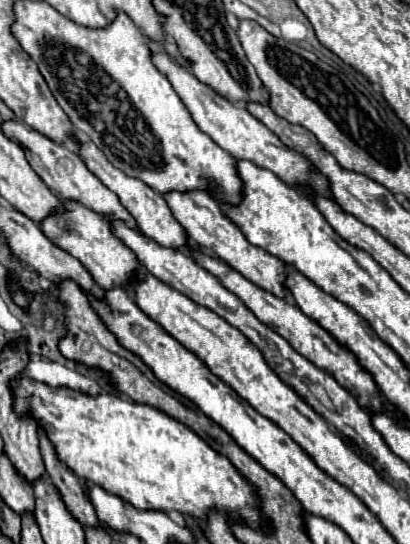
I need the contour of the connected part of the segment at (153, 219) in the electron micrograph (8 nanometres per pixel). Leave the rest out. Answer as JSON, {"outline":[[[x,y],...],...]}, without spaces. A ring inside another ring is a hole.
{"outline":[[[91,140],[79,142],[77,148],[79,148],[79,156],[85,160],[87,168],[89,168],[109,190],[113,190],[113,192],[119,196],[121,204],[135,216],[135,220],[137,220],[137,224],[139,224],[139,230],[141,230],[147,238],[155,240],[157,244],[161,244],[161,246],[165,246],[165,248],[173,248],[173,250],[189,250],[189,248],[191,248],[191,244],[189,244],[191,240],[189,240],[185,228],[175,220],[175,216],[171,214],[171,210],[169,210],[169,206],[167,206],[167,202],[165,202],[163,196],[159,196],[155,190],[147,188],[147,184],[143,184],[141,180],[129,178],[129,176],[125,176],[123,172],[119,172],[119,170],[103,156],[103,152],[99,152],[99,148],[95,148],[95,144],[91,144]]]}

